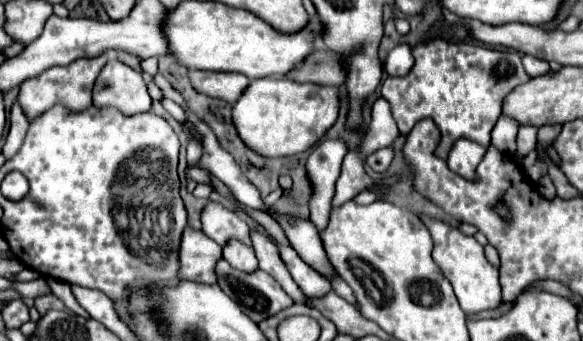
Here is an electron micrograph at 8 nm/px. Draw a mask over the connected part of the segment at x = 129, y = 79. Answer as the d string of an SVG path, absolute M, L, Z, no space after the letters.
M108 60L94 84L94 106L116 106L124 114L146 112L152 106L140 72L120 60Z

